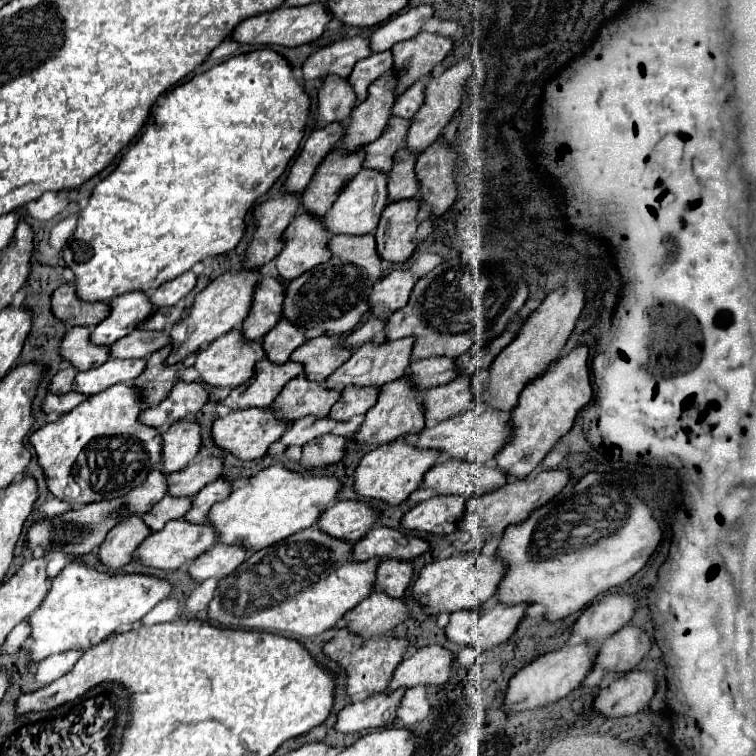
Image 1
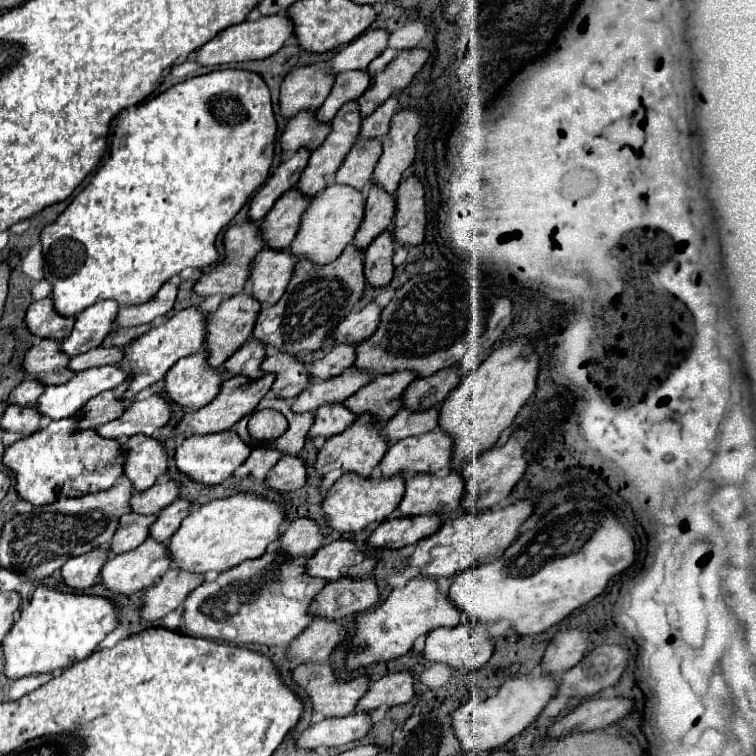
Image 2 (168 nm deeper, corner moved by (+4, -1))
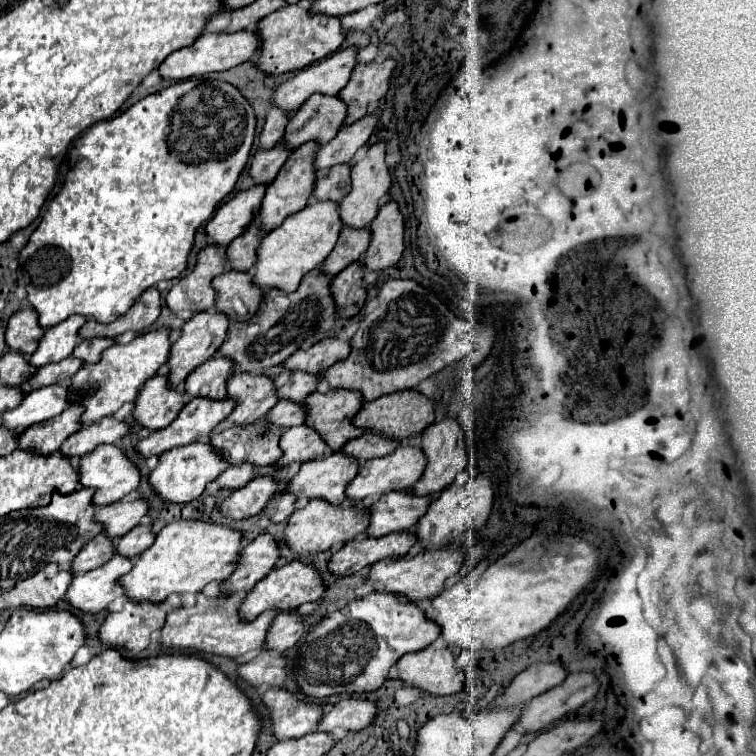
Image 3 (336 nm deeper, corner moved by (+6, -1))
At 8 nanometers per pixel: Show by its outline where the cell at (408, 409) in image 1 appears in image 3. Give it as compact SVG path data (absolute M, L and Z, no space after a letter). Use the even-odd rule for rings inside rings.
M333 453L317 461L307 461L299 467L297 475L287 483L283 493L293 493L299 499L323 499L329 505L339 505L345 499L345 485L359 469L357 461Z

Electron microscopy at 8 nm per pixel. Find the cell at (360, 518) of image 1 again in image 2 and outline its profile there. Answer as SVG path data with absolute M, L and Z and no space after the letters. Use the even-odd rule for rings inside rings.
M309 517L295 519L287 531L283 531L283 537L279 537L281 549L297 559L297 557L311 557L315 549L321 549L325 545L325 527Z

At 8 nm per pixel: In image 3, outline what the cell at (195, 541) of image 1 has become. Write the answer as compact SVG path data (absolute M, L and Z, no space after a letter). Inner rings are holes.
M111 557L99 569L93 569L89 573L79 573L77 577L73 577L65 593L65 603L69 605L69 609L81 613L103 611L111 601L121 597L121 589L117 589L113 581L121 573L127 573L129 565L133 565L133 559Z

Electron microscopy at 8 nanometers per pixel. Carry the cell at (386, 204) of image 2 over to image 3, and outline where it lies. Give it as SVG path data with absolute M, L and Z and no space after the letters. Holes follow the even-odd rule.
M341 229L337 245L321 263L319 271L327 277L335 277L347 265L355 263L361 253L365 253L365 245L369 245L369 229Z

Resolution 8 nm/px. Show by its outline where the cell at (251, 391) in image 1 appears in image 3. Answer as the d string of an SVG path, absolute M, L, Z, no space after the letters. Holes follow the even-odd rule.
M197 397L181 409L177 419L169 425L169 429L165 431L159 429L157 433L151 433L147 439L141 439L135 445L135 451L143 459L149 459L173 447L189 445L195 441L195 437L209 435L209 431L215 429L215 425L221 423L229 415L231 407L233 407L233 401L229 399L201 401L201 397Z

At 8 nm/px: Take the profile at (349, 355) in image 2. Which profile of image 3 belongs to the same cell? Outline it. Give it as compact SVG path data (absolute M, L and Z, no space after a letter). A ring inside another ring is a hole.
M291 373L283 387L277 387L277 397L293 403L301 403L309 393L315 391L319 377L309 377L309 373Z

